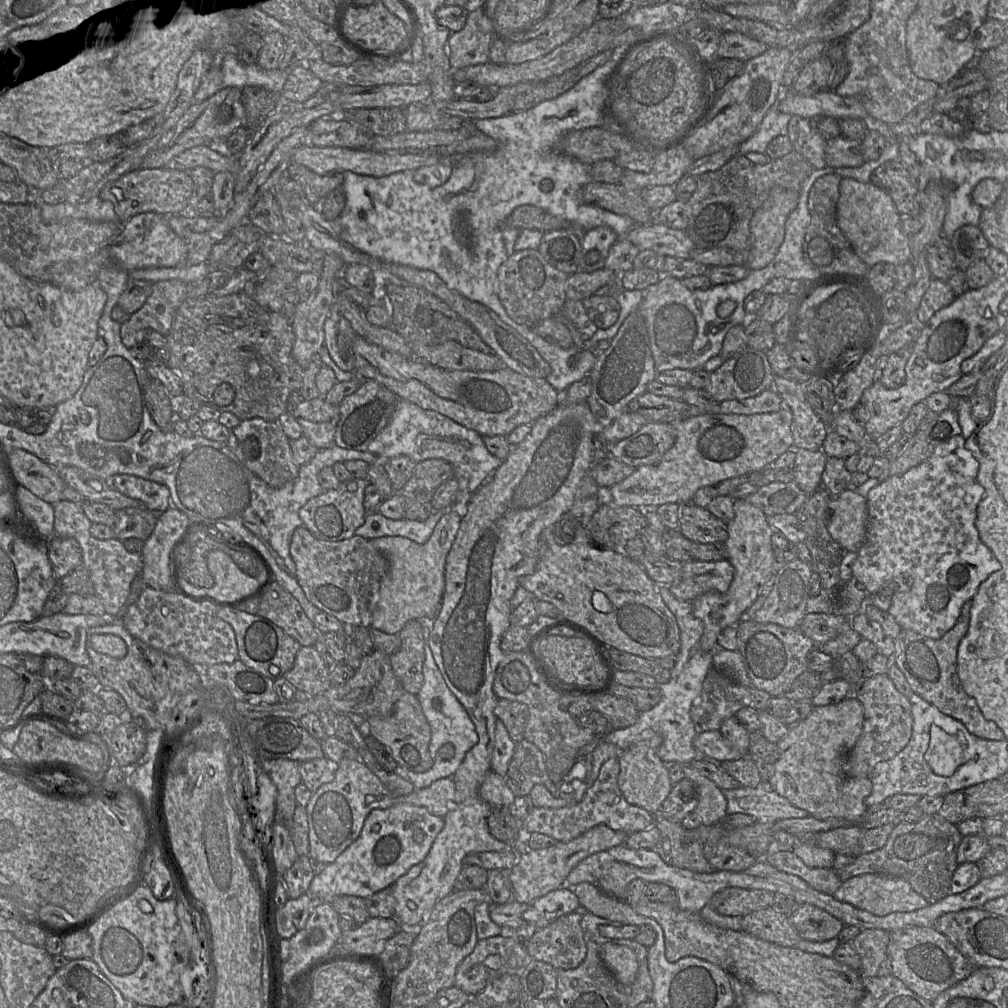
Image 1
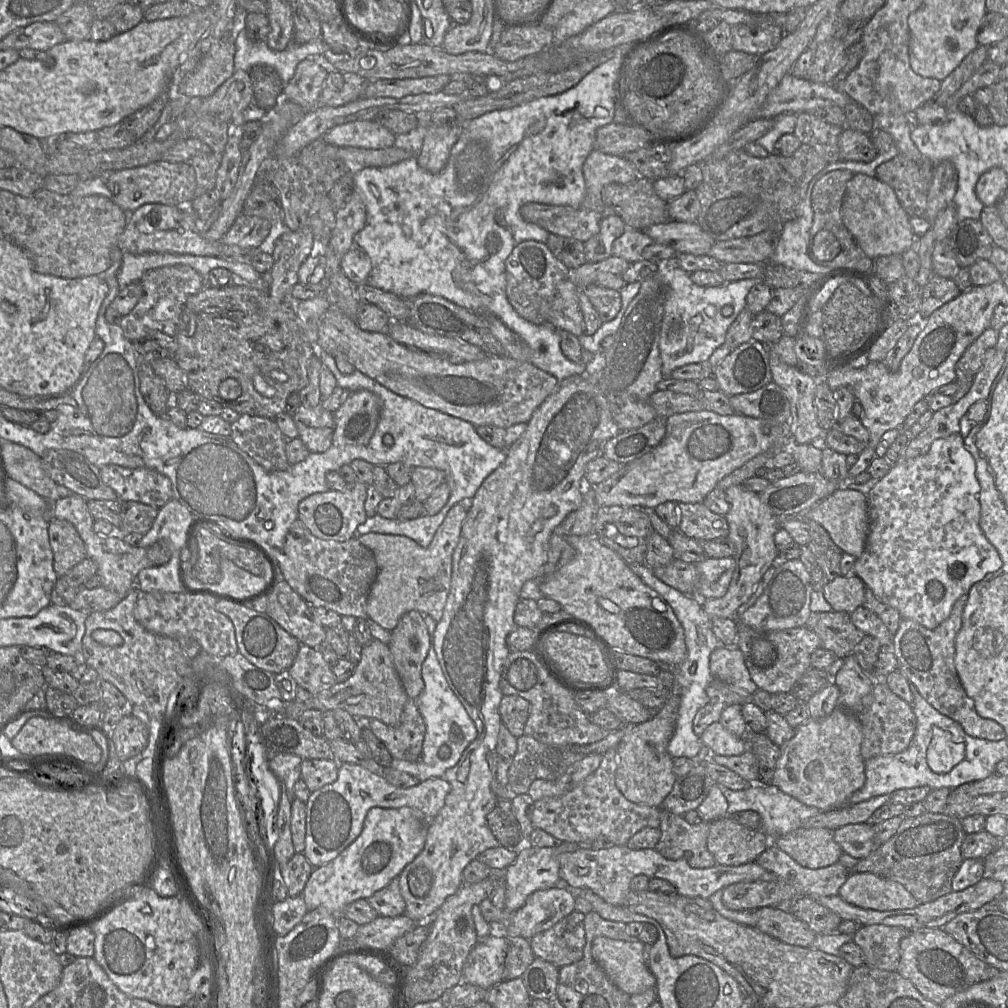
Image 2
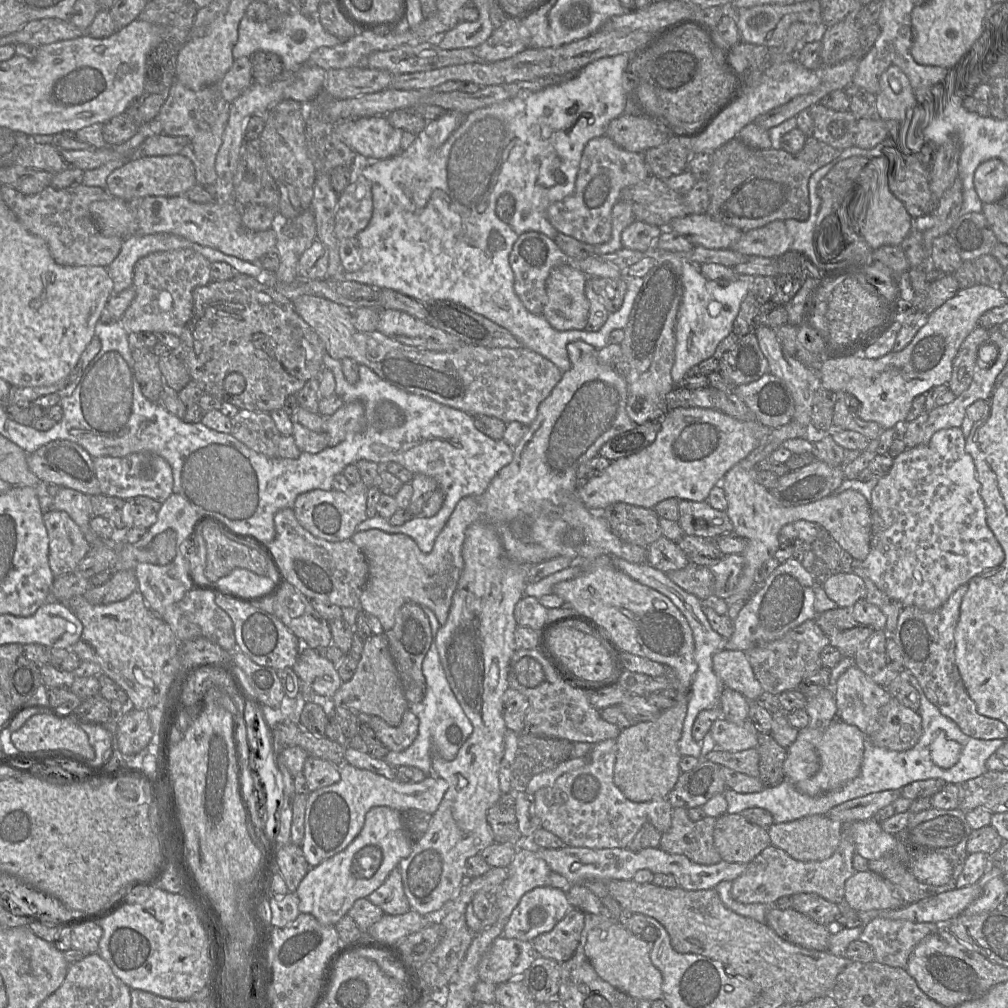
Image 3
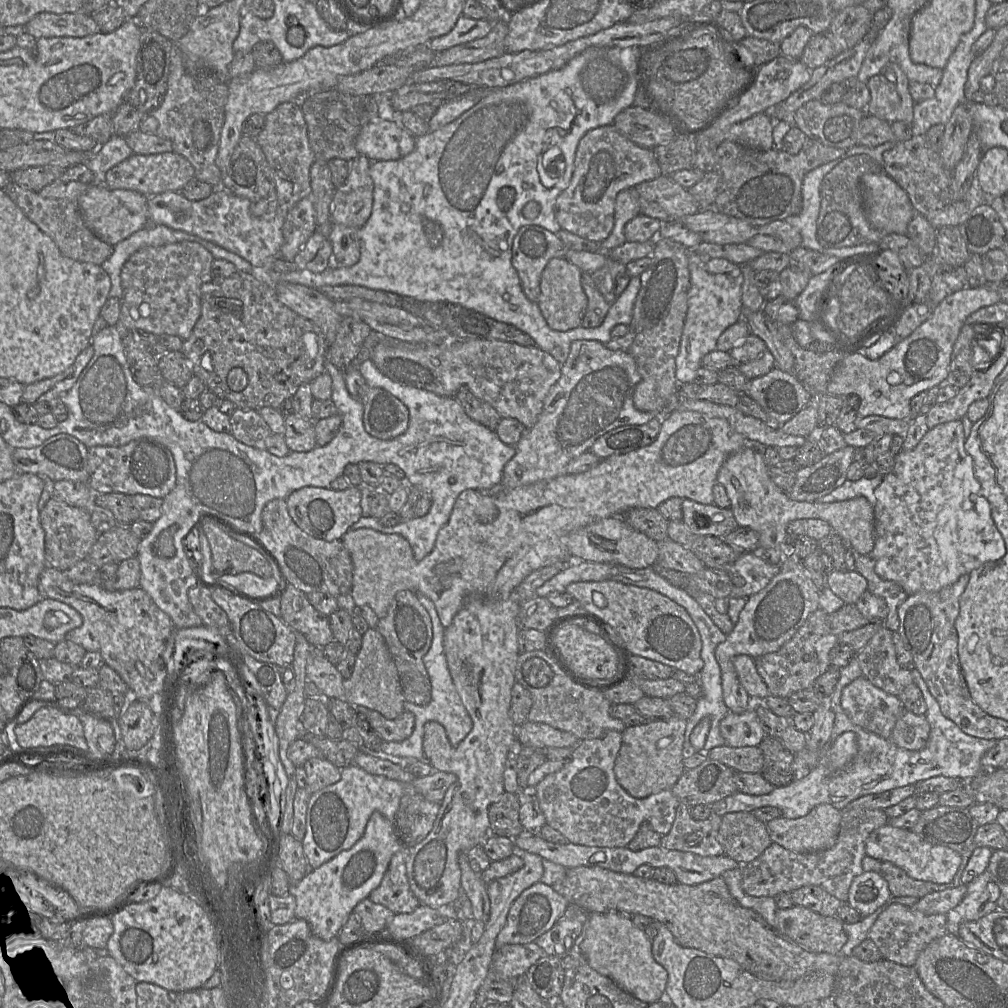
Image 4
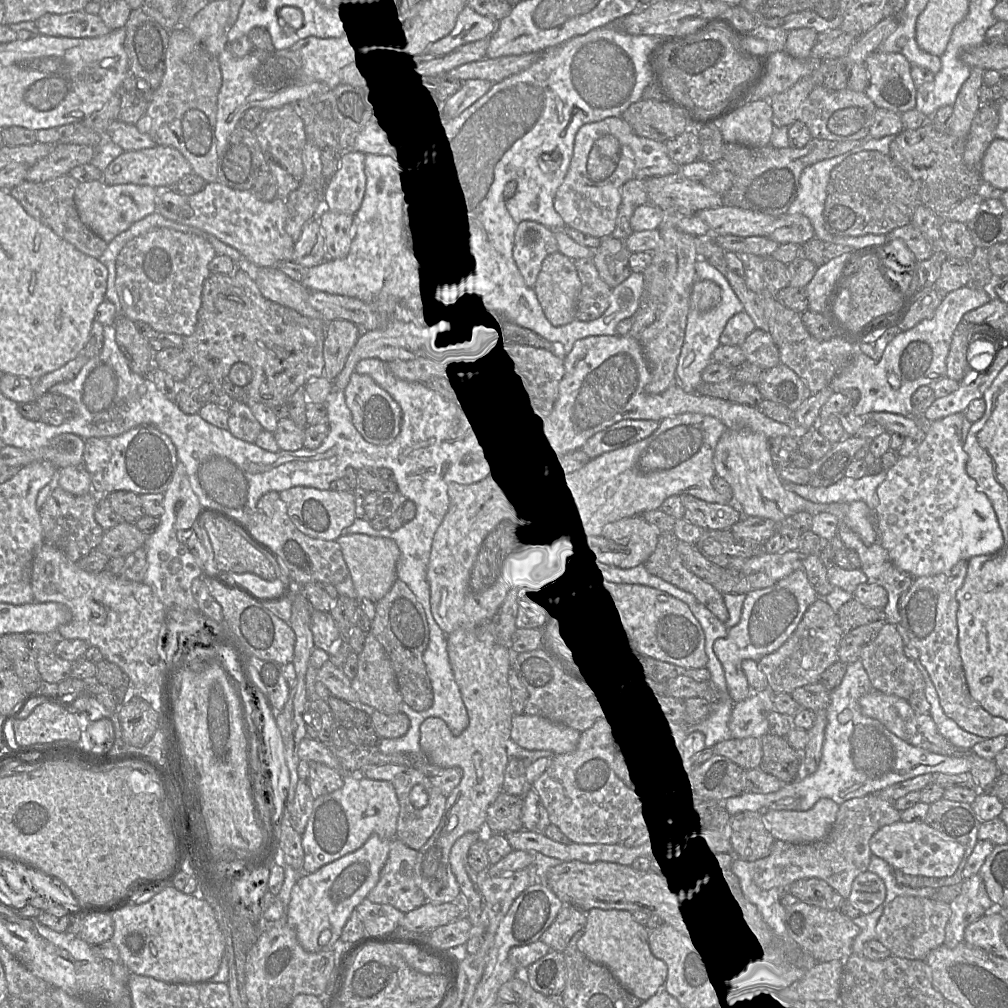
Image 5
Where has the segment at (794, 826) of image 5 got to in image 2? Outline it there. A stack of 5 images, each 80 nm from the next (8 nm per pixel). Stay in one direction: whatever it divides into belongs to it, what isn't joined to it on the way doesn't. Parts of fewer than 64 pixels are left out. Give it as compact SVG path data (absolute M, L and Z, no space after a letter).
M799 828L777 837L774 844L801 866L818 869L839 861L843 853L828 828Z

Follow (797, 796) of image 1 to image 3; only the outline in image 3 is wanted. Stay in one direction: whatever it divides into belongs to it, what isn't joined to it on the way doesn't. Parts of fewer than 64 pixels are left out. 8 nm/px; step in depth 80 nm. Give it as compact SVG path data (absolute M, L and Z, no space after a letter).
M838 718L825 730L810 727L799 730L796 740L787 748L783 764L786 780L809 796L840 788L861 772L864 739L865 735L861 730Z

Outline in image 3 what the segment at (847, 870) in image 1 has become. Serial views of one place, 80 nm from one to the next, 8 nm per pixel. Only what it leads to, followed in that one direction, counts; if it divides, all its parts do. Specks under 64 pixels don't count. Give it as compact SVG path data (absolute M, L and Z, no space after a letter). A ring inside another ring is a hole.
M931 807L912 814L907 826L895 835L897 838L895 850L890 855L878 860L869 860L868 871L875 872L889 881L905 904L915 903L953 890L956 888L957 879L968 856L966 846L971 832L972 829L967 823L965 812L959 808L944 810ZM931 853L942 854L951 862L953 873L948 883L943 885L926 884L919 881L913 874L913 863Z

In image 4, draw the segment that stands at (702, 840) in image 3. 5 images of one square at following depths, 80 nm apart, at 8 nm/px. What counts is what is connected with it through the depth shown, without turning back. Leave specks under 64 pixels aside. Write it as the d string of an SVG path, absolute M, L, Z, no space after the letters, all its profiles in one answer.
M679 803L672 827L661 837L660 846L703 857L724 855L724 848L718 841L721 819L722 815L712 812L707 819L696 820L691 816L691 808Z

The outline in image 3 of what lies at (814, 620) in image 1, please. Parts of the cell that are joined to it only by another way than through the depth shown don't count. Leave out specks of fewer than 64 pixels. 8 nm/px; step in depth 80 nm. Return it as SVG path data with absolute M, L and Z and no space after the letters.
M837 607L818 613L815 620L828 637L829 644L836 647L843 657L854 657L863 642L874 631L871 626L854 619L852 607Z

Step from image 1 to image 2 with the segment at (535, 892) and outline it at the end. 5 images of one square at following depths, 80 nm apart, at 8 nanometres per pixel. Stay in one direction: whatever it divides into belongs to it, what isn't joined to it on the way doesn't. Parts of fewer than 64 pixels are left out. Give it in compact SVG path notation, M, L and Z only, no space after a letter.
M562 841L555 847L533 847L522 846L517 851L517 858L513 864L506 868L504 872L505 883L505 907L511 912L516 912L524 904L532 893L538 890L546 890L555 887L559 881L559 860L562 853L574 852L580 849L580 845L575 842Z

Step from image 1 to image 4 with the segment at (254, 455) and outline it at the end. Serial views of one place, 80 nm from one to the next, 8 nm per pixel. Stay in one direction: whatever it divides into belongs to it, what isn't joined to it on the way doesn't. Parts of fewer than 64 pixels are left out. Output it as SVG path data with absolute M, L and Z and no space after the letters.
M235 408L229 415L231 435L238 441L265 449L265 441L273 433L257 410Z

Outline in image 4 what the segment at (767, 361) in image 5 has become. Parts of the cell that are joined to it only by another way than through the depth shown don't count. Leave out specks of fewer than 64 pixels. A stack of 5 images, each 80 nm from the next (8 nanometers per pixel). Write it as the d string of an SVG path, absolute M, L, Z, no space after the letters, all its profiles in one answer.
M752 334L729 353L733 366L749 380L763 376L775 368L774 357L763 340Z

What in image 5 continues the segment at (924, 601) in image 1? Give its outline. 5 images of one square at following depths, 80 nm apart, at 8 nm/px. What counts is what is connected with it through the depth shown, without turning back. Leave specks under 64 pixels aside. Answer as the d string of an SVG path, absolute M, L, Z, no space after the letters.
M955 413L926 425L925 435L919 447L909 456L898 457L897 462L887 471L885 480L876 490L879 498L879 504L874 512L878 520L878 540L887 550L893 564L914 578L946 572L962 560L969 560L972 557L979 555L994 554L1004 545L1002 530L999 526L995 512L990 507L988 499L981 492L976 491L977 485L966 470L968 455L964 451L964 443L961 440L963 418L963 413Z

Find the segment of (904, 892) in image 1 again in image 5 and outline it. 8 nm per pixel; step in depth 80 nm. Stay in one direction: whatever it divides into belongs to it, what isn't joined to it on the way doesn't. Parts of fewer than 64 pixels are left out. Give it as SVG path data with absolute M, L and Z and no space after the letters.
M866 871L858 875L851 888L849 902L862 914L872 913L886 898L886 886L876 874Z

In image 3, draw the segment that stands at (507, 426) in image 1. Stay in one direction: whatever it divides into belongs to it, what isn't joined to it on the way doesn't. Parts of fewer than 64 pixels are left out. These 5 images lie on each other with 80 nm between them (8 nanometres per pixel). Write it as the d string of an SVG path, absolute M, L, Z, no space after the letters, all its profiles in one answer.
M313 295L289 297L296 313L317 333L325 351L332 358L349 358L372 369L380 378L391 385L440 404L464 411L471 416L486 415L499 418L506 424L518 421L528 427L535 419L541 402L550 394L561 378L562 372L551 361L525 347L489 348L463 344L452 351L430 351L402 344L388 338L378 330L359 332L352 323L351 309L326 298Z

